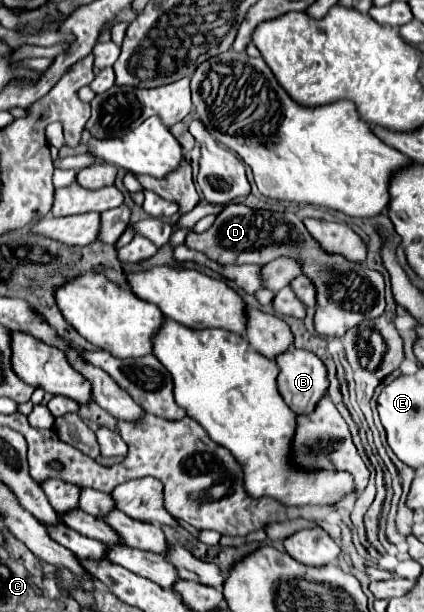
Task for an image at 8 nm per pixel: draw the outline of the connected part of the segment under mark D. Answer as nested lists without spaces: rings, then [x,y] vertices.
[[[228,204],[222,214],[218,214],[218,220],[212,224],[210,230],[196,234],[188,232],[186,246],[192,250],[198,250],[206,254],[210,260],[220,264],[268,264],[280,256],[294,258],[300,262],[302,274],[312,280],[316,286],[316,312],[314,312],[314,328],[322,336],[342,336],[346,330],[354,328],[362,318],[376,318],[384,312],[384,276],[378,270],[368,268],[366,264],[350,262],[342,254],[330,254],[324,252],[318,242],[312,238],[312,234],[302,226],[302,220],[292,212],[270,212],[270,210],[252,210],[244,204]]]

